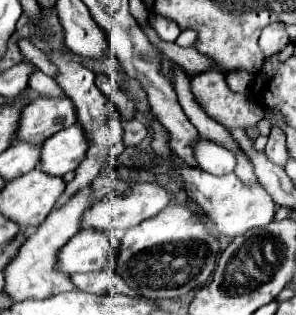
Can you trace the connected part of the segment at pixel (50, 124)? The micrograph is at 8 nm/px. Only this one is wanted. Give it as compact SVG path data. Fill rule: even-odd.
M40 95L38 99L30 101L22 111L20 133L16 141L26 139L26 141L42 143L48 137L52 137L58 129L66 129L76 121L78 121L78 115L76 115L74 103L66 95L60 95L60 97Z

